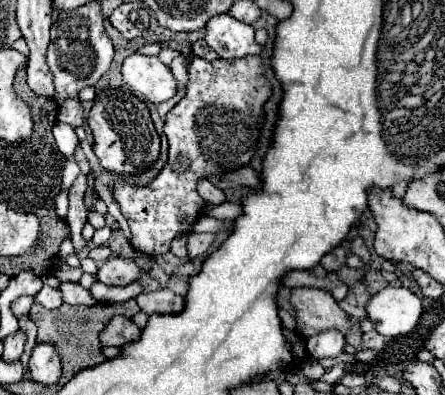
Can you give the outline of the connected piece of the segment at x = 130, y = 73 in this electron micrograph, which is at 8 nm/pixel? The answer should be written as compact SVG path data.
M128 56L122 64L122 76L152 104L166 102L178 92L176 78L172 78L170 68L162 64L158 56Z

